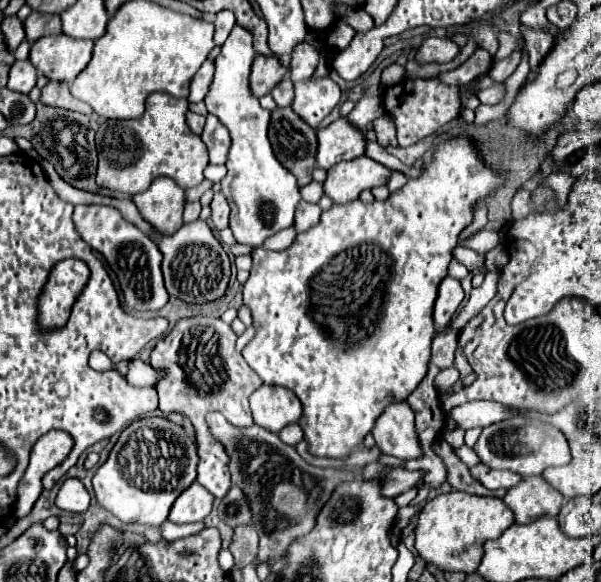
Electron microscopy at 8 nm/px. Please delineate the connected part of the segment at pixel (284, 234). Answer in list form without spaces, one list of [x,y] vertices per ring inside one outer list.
[[[288,227],[284,231],[278,231],[276,235],[272,235],[272,239],[268,239],[264,243],[264,249],[286,249],[296,237],[296,229],[294,227]]]

